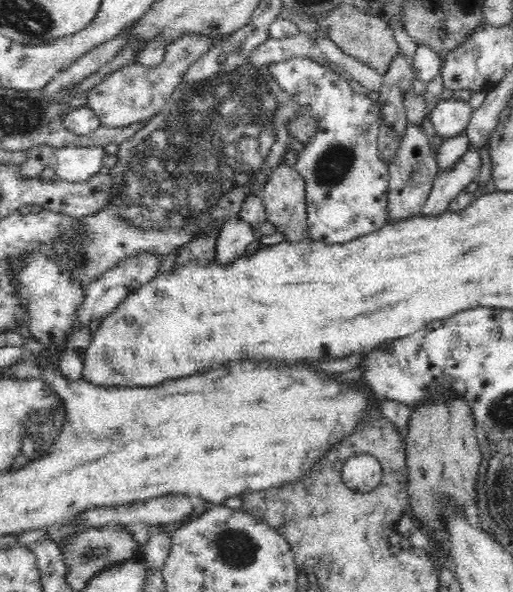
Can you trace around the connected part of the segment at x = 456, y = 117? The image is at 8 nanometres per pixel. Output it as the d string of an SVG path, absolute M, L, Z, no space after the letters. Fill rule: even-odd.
M450 98L436 102L430 121L437 134L446 139L461 134L467 128L471 115L468 101Z

